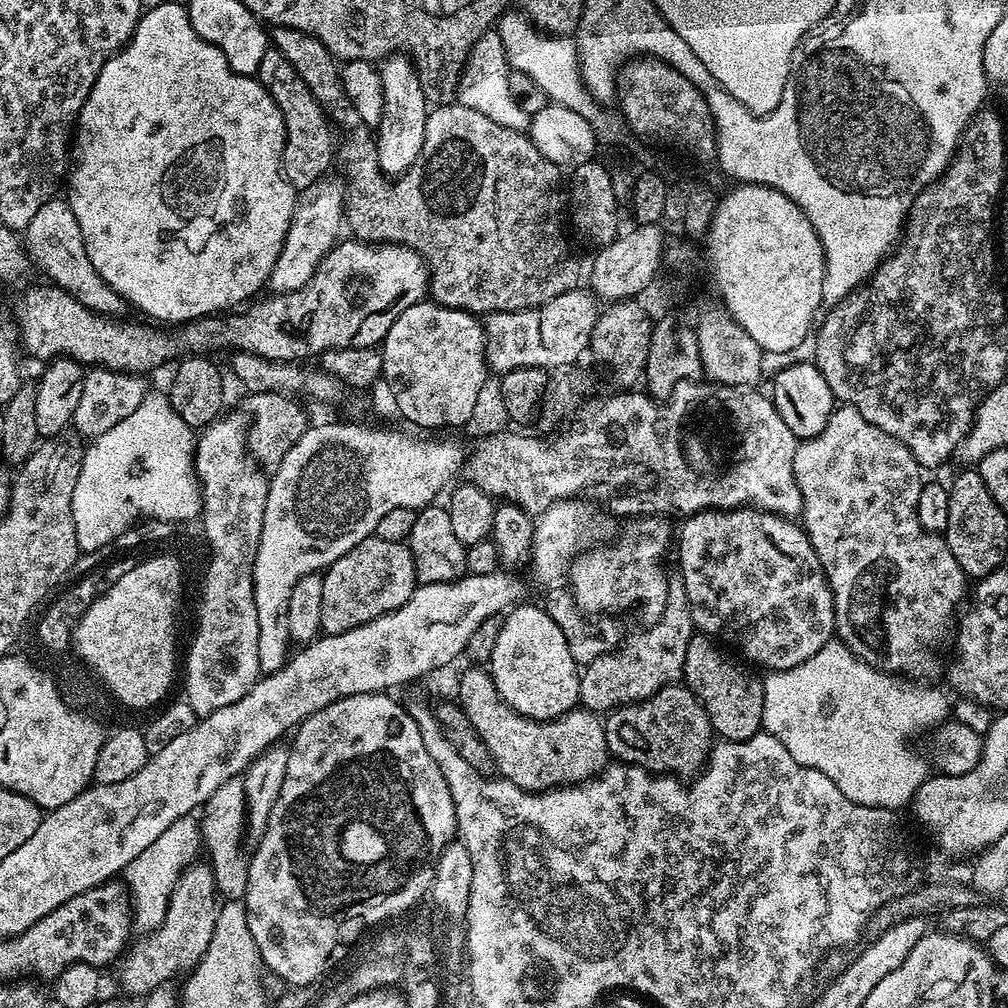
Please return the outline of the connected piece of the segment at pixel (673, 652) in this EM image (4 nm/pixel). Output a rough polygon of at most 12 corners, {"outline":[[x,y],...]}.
{"outline":[[683,583],[659,620],[583,665],[580,704],[607,714],[683,681]]}

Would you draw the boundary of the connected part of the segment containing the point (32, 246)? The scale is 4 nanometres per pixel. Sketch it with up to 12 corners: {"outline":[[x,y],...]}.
{"outline":[[67,199],[47,200],[22,229],[45,281],[91,312],[126,301],[94,270]]}

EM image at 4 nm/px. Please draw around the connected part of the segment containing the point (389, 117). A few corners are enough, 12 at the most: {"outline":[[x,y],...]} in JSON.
{"outline":[[404,54],[379,65],[380,169],[399,178],[418,158],[430,111]]}

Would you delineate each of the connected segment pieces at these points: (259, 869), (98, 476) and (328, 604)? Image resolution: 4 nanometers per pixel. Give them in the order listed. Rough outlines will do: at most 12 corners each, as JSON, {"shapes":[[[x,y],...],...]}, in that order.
{"shapes":[[[403,703],[295,729],[248,865],[263,965],[311,986],[427,897],[457,835]],[[163,391],[83,449],[77,481],[132,480],[136,518],[201,515],[194,430]],[[375,534],[323,577],[329,636],[398,610],[418,587],[407,543]]]}

